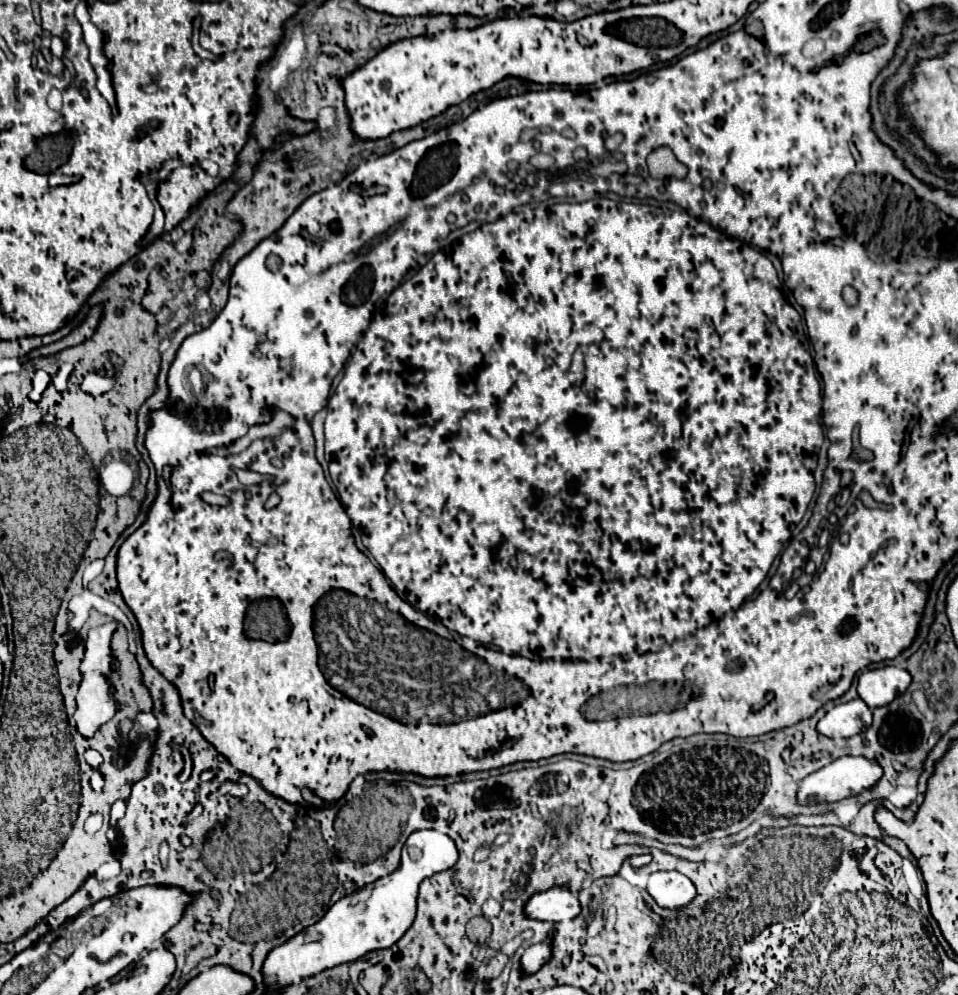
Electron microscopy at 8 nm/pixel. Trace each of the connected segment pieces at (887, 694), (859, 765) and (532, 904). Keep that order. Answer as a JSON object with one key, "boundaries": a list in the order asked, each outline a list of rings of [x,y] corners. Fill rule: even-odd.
{"boundaries":[[[[880,667],[864,671],[858,679],[858,695],[870,707],[884,707],[908,689],[912,675],[904,667]]],[[[850,755],[840,757],[840,759],[834,759],[826,767],[822,767],[822,769],[818,769],[802,779],[798,783],[796,801],[800,805],[804,805],[804,803],[836,803],[836,801],[842,801],[846,797],[854,797],[866,789],[876,787],[876,783],[882,779],[882,775],[884,775],[884,771],[874,759],[850,757]]],[[[552,887],[532,895],[524,907],[526,915],[540,921],[568,921],[580,915],[580,901],[564,887]]]]}

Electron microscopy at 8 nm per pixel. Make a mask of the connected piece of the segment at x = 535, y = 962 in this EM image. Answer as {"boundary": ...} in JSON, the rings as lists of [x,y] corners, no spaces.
{"boundary":[[[546,943],[530,945],[530,947],[522,953],[522,957],[520,957],[522,975],[538,973],[550,959],[552,959],[552,949],[550,949],[550,945],[546,945]]]}

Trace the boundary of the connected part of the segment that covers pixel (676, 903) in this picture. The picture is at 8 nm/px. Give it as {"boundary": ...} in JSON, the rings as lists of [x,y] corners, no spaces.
{"boundary":[[[658,871],[650,875],[648,893],[662,909],[684,909],[696,897],[694,883],[678,871]]]}

